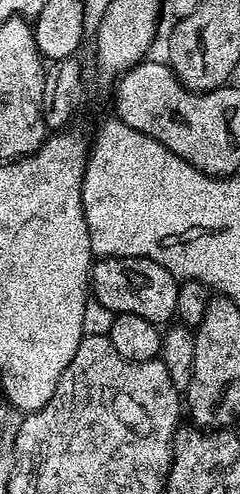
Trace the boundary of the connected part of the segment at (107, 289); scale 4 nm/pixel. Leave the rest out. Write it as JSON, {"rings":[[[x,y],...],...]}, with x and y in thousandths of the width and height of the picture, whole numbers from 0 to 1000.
{"rings":[[[450,516],[413,522],[375,543],[375,589],[417,617],[479,638],[567,634],[567,642],[600,642],[663,658],[704,656],[729,644],[742,577],[746,567],[729,565],[725,555],[604,520],[554,524]]]}

